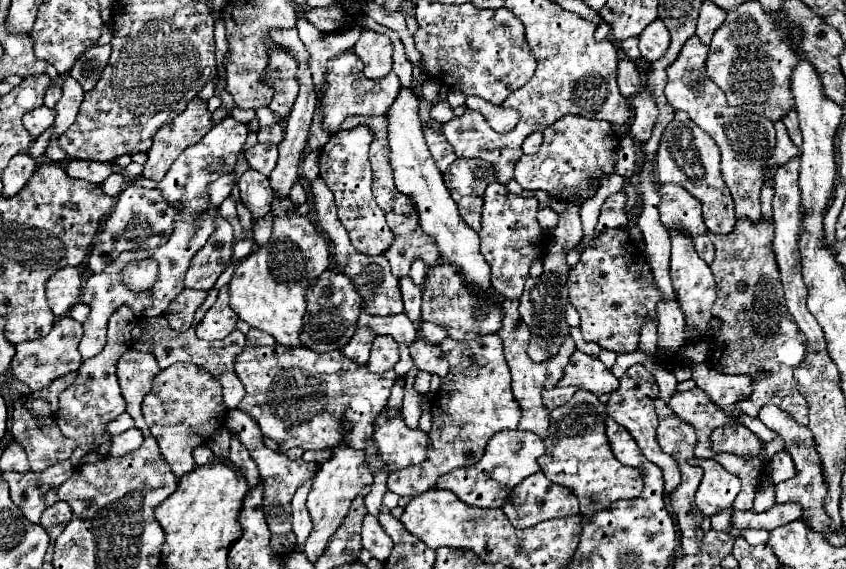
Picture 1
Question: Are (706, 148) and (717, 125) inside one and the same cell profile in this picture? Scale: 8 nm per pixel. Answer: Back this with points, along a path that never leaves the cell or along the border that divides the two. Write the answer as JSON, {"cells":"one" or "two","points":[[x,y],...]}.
{"cells":"two","points":[[676,109],[686,112],[689,118],[699,128],[707,132],[719,147],[722,179],[725,181],[726,187],[729,188],[732,197]]}

